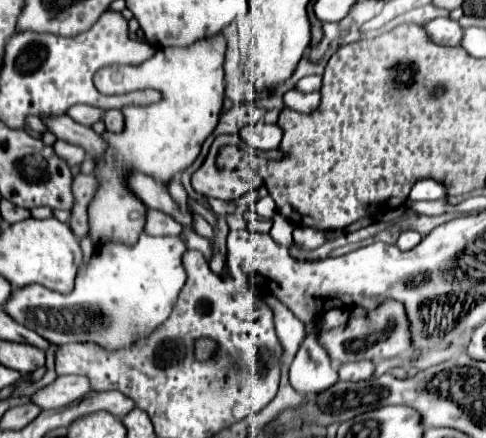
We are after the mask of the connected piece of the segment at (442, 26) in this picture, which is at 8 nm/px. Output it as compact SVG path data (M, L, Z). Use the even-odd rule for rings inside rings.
M438 17L422 23L422 29L438 45L460 45L462 27L458 25L458 21L452 21L448 17Z

